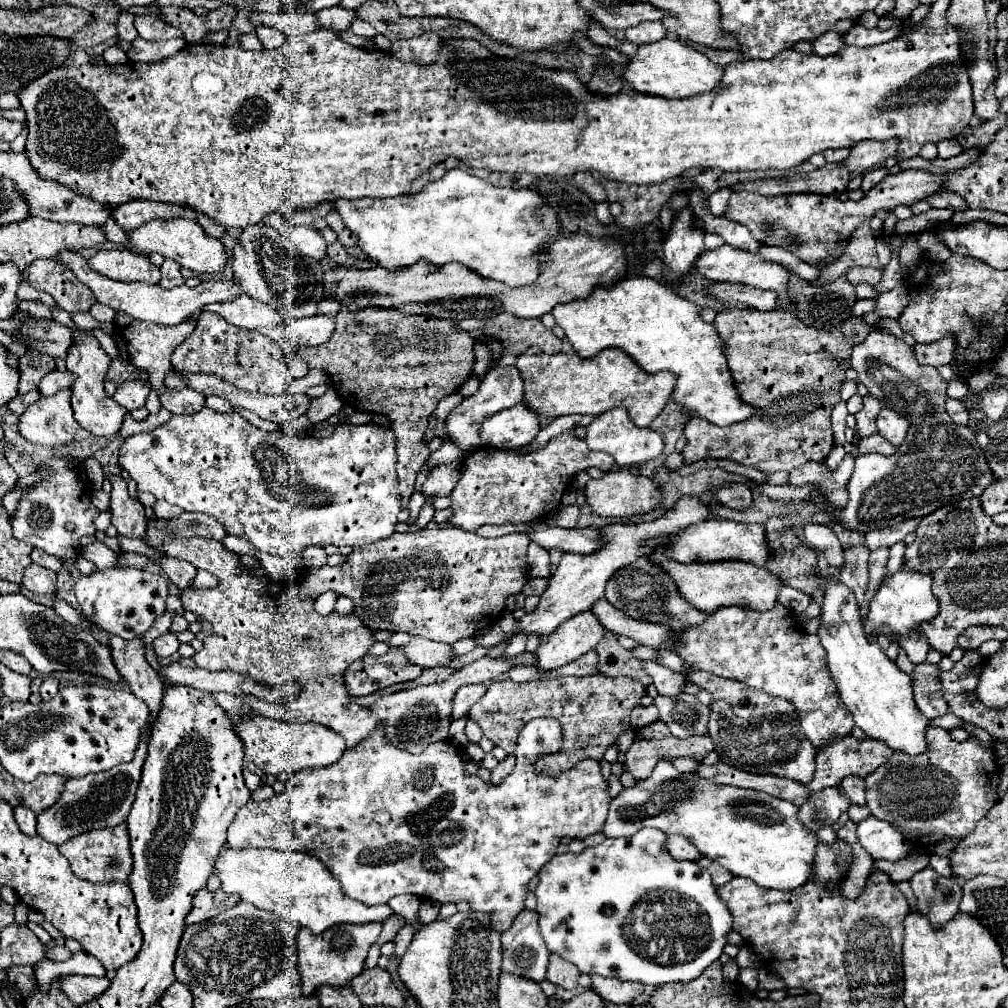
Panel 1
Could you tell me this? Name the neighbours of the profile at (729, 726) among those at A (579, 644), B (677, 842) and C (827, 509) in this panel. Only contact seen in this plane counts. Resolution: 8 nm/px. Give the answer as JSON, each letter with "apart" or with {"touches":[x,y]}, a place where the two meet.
{"A":"apart","B":"apart","C":"apart"}

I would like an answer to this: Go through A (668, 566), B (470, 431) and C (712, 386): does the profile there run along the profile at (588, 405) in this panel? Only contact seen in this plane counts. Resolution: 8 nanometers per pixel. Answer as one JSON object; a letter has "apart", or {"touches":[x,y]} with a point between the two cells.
{"A":"apart","B":{"touches":[522,380]},"C":{"touches":[635,363]}}

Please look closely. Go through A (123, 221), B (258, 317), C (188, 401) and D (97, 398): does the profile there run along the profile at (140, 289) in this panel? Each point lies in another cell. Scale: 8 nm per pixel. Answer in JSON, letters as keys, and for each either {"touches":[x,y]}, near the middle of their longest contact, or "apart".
{"A":"apart","B":{"touches":[223,301]},"C":"apart","D":"apart"}

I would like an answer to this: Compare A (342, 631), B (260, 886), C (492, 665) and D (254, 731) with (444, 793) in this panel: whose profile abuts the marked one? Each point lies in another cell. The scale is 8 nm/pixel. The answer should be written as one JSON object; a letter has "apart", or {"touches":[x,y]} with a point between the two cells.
{"A":{"touches":[363,738]},"B":{"touches":[318,860]},"C":{"touches":[406,749]},"D":{"touches":[323,766]}}

